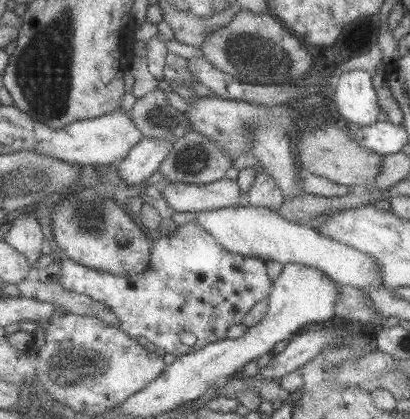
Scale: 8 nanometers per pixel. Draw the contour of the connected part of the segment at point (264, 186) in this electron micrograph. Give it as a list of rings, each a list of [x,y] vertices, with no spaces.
[[[255,170],[254,180],[243,199],[244,204],[266,207],[270,210],[278,209],[283,202],[283,194],[275,185],[274,180],[265,171]]]

